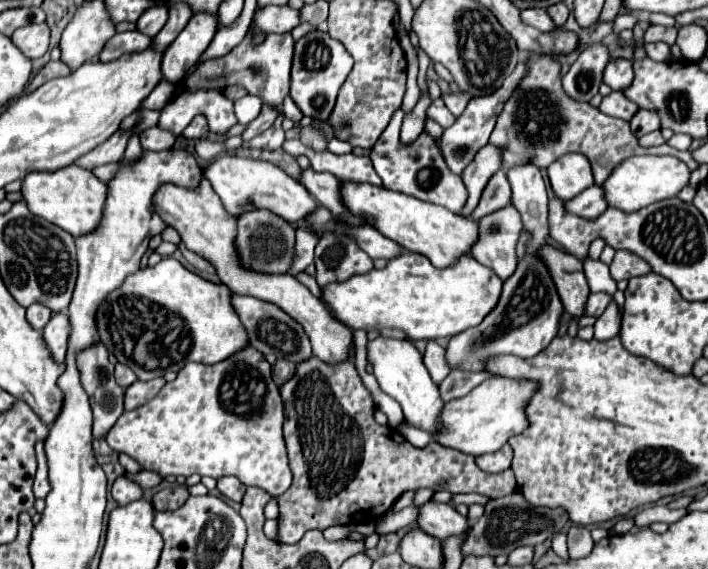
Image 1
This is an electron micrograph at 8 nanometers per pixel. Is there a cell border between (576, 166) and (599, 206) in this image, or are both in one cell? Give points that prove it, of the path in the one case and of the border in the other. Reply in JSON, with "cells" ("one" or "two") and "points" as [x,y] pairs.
{"cells":"two","points":[[564,202],[576,198],[581,192],[594,185]]}

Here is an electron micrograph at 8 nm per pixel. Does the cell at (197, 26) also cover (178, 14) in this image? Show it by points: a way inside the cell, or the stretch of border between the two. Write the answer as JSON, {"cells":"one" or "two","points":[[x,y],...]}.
{"cells":"two","points":[[163,53],[183,31],[183,28],[185,28],[194,13]]}

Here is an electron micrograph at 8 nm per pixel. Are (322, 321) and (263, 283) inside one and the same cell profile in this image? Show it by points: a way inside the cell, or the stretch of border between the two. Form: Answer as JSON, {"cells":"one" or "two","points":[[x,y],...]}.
{"cells":"one","points":[[311,315],[289,291]]}

